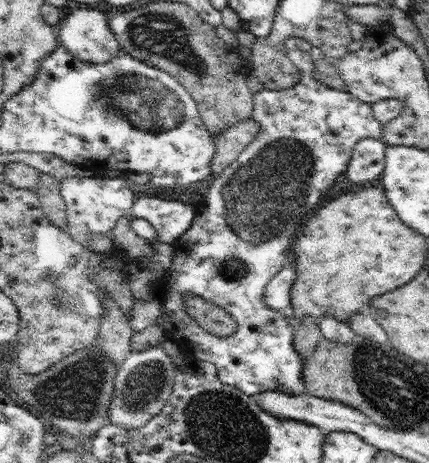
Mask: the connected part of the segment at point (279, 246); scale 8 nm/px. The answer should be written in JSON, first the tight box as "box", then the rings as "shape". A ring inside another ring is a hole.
{"box":[130,36,384,396],"shape":[[[291,36],[284,41],[285,50],[288,50],[288,58],[290,62],[296,66],[300,72],[299,80],[292,87],[288,87],[286,90],[260,90],[254,94],[254,104],[252,117],[256,124],[260,124],[260,133],[250,142],[250,144],[240,153],[238,159],[230,166],[228,166],[224,172],[216,176],[212,180],[212,186],[208,189],[208,192],[203,195],[203,199],[197,205],[197,215],[194,217],[192,227],[186,230],[172,245],[175,250],[175,257],[172,266],[165,271],[164,276],[157,280],[155,283],[155,292],[150,300],[141,300],[141,298],[134,298],[133,316],[130,319],[131,327],[138,332],[144,330],[150,325],[159,326],[166,338],[172,342],[176,342],[182,350],[190,353],[192,359],[196,361],[210,361],[215,367],[219,378],[222,380],[222,384],[233,386],[238,391],[253,396],[266,391],[282,391],[288,392],[290,395],[298,396],[305,393],[305,384],[302,378],[303,360],[301,356],[296,352],[293,343],[293,336],[295,329],[294,323],[291,322],[289,317],[272,310],[264,302],[264,293],[266,285],[272,280],[274,275],[278,274],[278,271],[284,266],[286,257],[292,248],[292,242],[294,242],[294,236],[296,230],[304,224],[302,220],[298,218],[304,218],[304,214],[308,214],[310,210],[314,210],[320,202],[320,198],[328,192],[334,184],[334,180],[341,174],[345,174],[348,170],[348,164],[352,158],[352,149],[354,145],[358,144],[364,138],[376,138],[376,140],[382,141],[382,134],[384,134],[384,126],[374,118],[372,105],[361,102],[356,96],[349,94],[347,91],[336,90],[331,86],[325,85],[320,79],[317,80],[314,77],[314,68],[306,70],[306,58],[310,58],[310,55],[315,55],[315,51],[310,51],[310,43],[307,40]],[[184,293],[194,293],[198,297],[204,298],[205,301],[211,302],[213,305],[219,306],[226,312],[232,315],[232,318],[237,322],[237,331],[235,334],[228,336],[216,336],[206,329],[202,328],[185,309],[183,301]]]}

